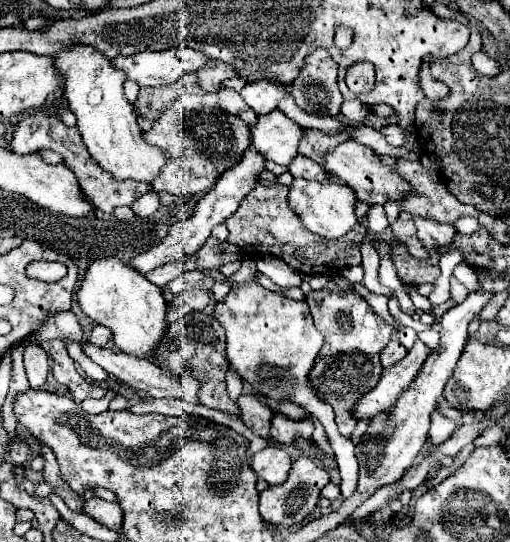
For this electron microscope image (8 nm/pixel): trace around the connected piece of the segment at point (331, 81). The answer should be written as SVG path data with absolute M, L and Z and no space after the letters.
M317 48L305 58L297 80L291 84L291 94L307 114L339 114L343 96L337 88L337 62L325 48Z

